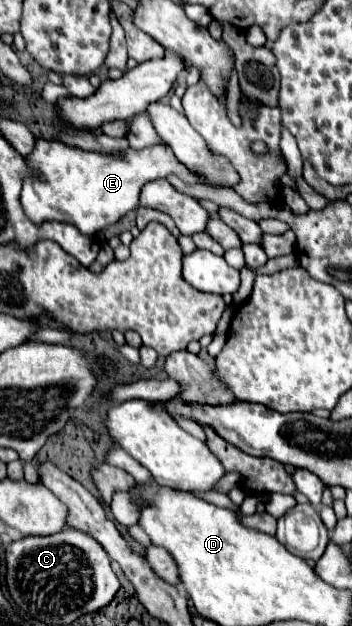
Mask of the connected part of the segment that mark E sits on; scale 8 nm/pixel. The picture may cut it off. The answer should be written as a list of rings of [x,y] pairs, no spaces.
[[[37,139],[31,157],[27,157],[29,165],[45,177],[41,179],[25,179],[21,203],[25,215],[33,219],[33,223],[43,221],[65,221],[73,223],[81,233],[95,235],[101,229],[117,223],[129,211],[139,207],[141,187],[157,177],[177,175],[183,183],[195,185],[201,183],[197,175],[193,175],[183,163],[177,161],[173,151],[167,145],[153,145],[141,151],[127,149],[123,155],[105,155],[83,149],[71,149],[61,141]]]

